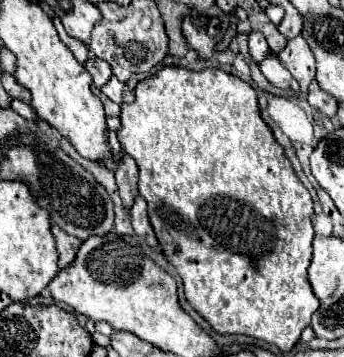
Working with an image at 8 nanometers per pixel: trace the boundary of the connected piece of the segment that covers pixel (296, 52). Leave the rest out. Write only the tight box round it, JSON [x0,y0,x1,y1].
[276,35,316,93]

